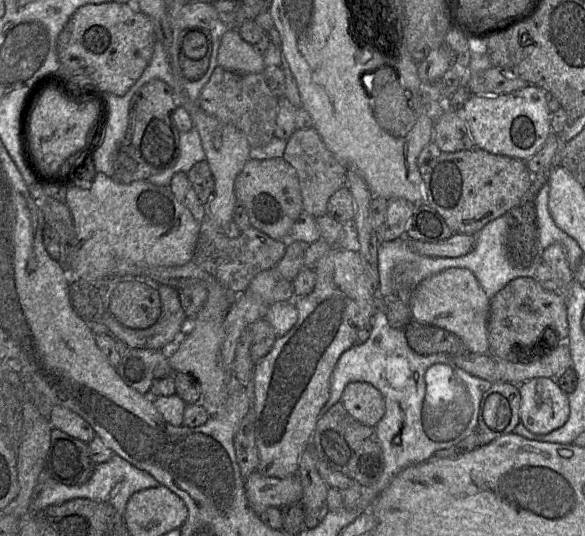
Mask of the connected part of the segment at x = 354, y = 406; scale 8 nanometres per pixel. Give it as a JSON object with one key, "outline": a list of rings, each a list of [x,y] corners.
{"outline":[[[351,382],[343,390],[340,403],[358,422],[375,427],[383,418],[386,406],[381,392],[367,382]]]}

